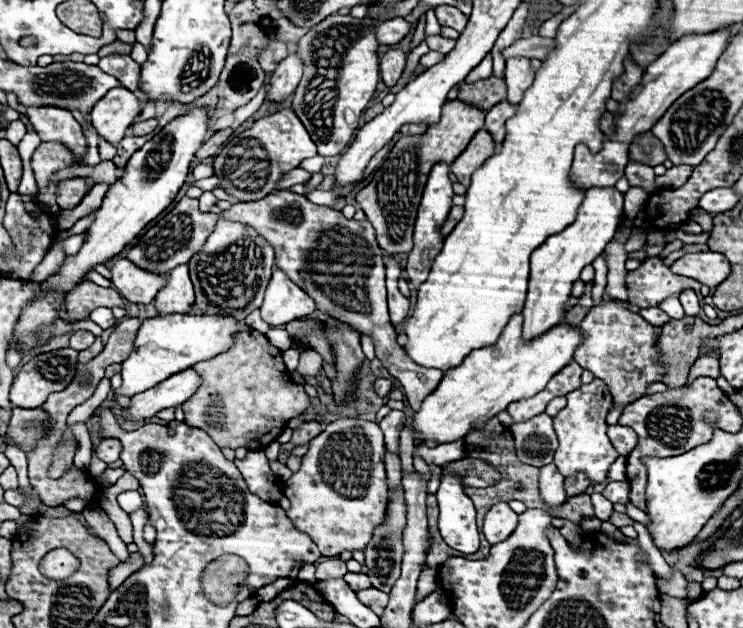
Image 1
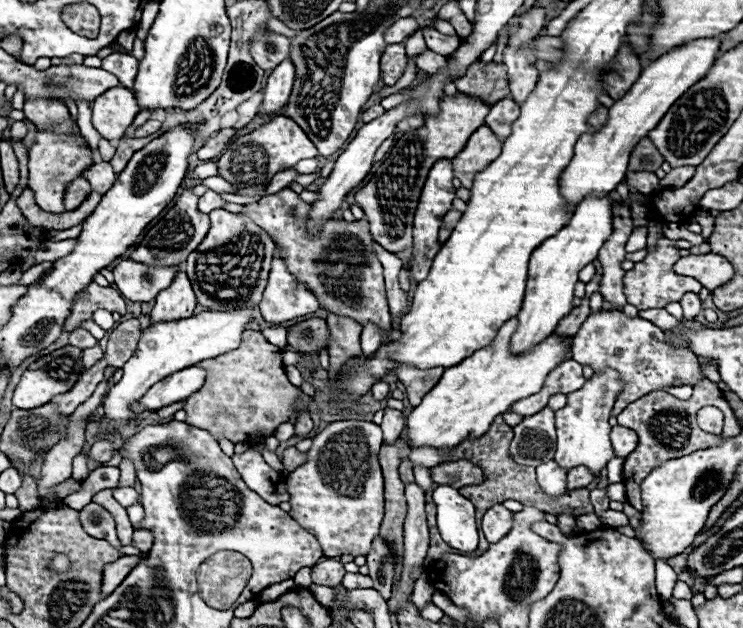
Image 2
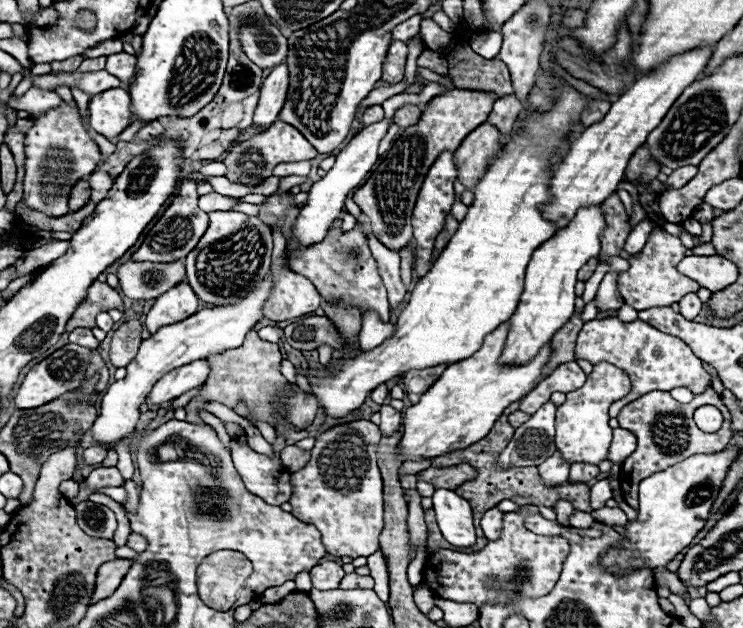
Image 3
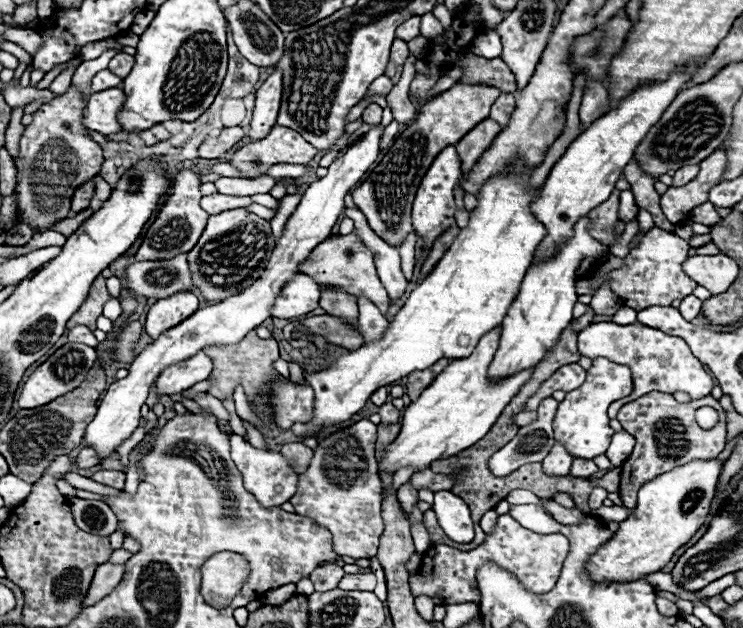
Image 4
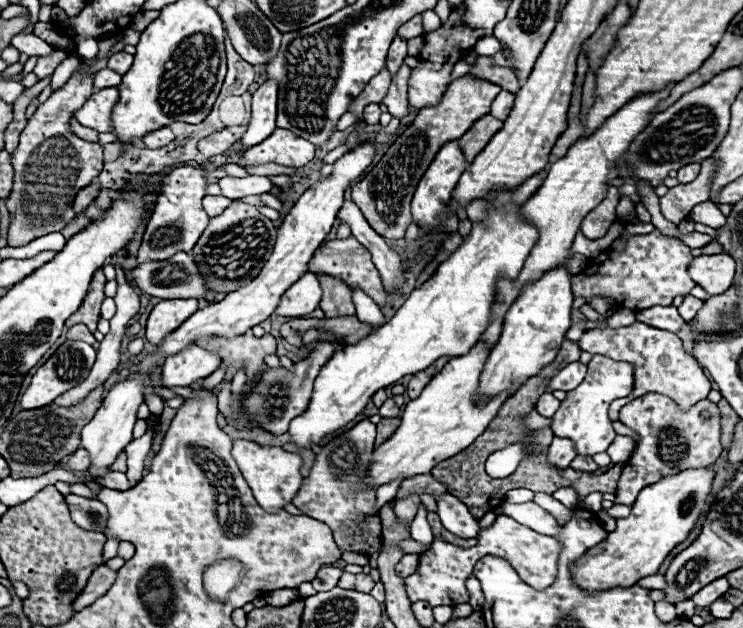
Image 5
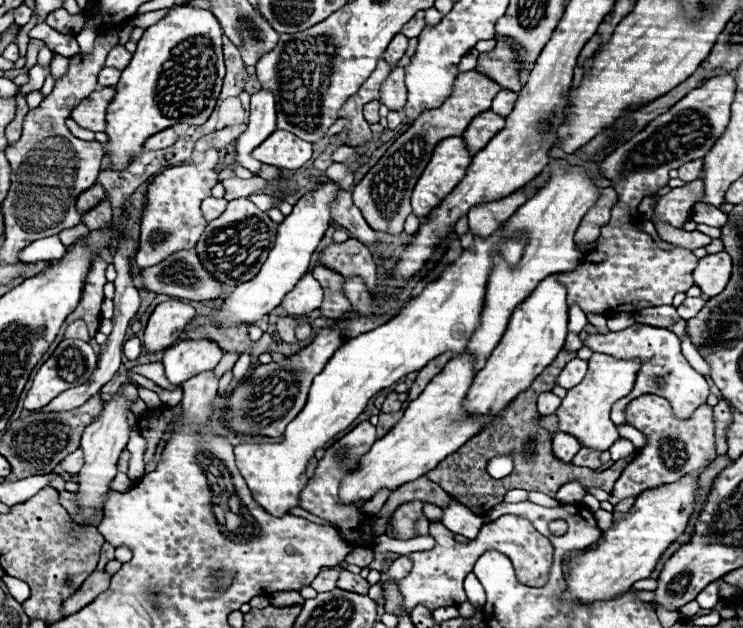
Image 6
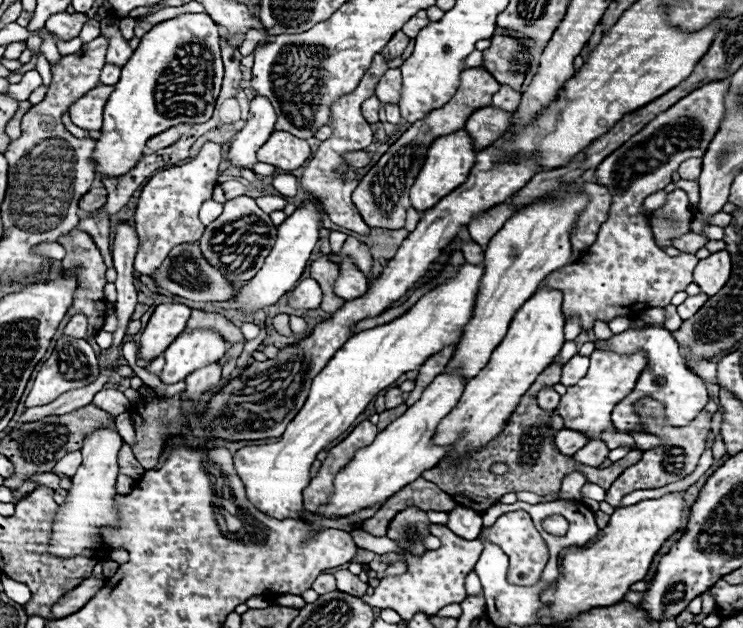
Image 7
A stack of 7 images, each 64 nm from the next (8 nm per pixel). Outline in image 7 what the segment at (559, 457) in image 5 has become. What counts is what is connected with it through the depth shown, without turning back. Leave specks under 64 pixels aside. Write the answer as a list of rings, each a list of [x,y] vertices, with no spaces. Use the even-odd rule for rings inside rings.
[[[560,430],[556,434],[556,448],[560,450],[560,454],[564,456],[574,456],[588,440],[584,440],[584,436],[580,436],[580,432],[568,432],[568,430]]]

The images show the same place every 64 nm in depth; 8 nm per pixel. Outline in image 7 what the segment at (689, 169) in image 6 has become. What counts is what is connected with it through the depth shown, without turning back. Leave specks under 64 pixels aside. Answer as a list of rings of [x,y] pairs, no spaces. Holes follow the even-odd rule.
[[[702,158],[686,160],[686,162],[680,164],[680,168],[678,168],[678,174],[680,174],[680,178],[684,178],[684,180],[698,180],[700,172],[702,172]]]

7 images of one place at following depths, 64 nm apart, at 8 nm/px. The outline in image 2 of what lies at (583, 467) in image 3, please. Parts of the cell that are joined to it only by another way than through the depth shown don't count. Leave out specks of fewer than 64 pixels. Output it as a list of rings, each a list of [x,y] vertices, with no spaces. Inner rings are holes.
[[[572,468],[572,472],[568,472],[568,490],[578,490],[578,488],[586,488],[596,476],[592,476],[592,472],[588,472],[588,468]]]

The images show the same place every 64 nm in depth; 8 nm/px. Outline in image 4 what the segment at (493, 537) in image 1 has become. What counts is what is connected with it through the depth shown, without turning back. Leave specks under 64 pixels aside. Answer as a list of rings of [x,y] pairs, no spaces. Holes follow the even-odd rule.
[[[490,510],[490,512],[486,512],[486,514],[482,516],[480,526],[482,526],[482,530],[484,530],[486,534],[492,534],[494,528],[496,528],[496,522],[498,522],[498,514],[496,514],[496,510]]]

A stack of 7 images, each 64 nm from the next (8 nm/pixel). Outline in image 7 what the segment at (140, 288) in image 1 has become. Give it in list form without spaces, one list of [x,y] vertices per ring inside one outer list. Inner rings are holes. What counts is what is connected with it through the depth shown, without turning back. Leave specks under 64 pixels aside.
[[[198,244],[176,246],[162,262],[162,266],[152,274],[152,280],[158,288],[164,288],[174,296],[182,296],[194,302],[226,302],[236,294],[234,286],[228,284],[228,280],[224,280],[224,276],[220,276],[220,272],[204,260]]]

